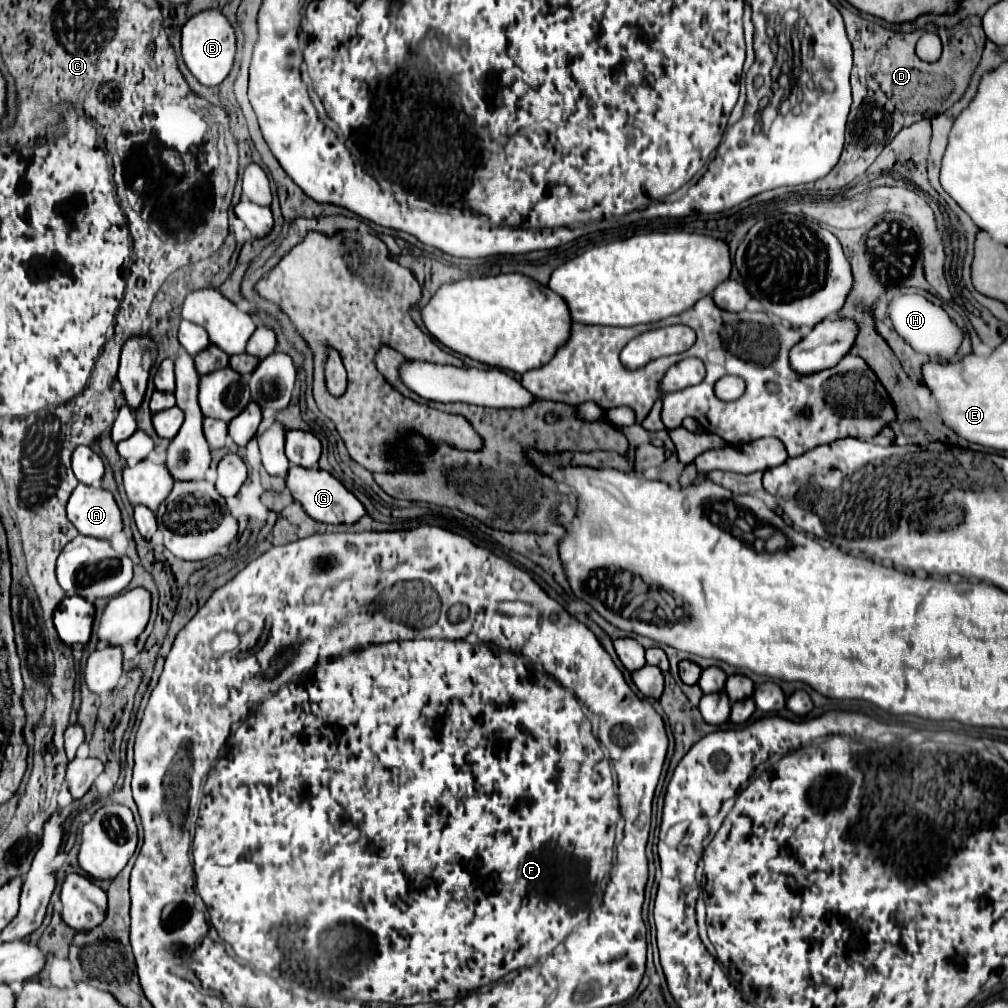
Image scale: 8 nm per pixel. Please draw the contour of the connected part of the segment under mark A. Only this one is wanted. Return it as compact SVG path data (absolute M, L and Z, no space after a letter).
M77 486L69 498L69 504L67 504L67 518L79 530L79 534L93 536L93 538L105 538L107 540L113 532L119 532L123 528L121 512L119 512L111 492L107 492L103 488L93 490L91 486Z

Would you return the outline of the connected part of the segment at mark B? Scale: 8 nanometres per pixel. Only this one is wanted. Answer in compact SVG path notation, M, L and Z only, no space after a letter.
M205 10L195 14L193 18L187 20L187 24L181 30L181 54L183 62L189 68L189 72L207 88L221 84L231 66L233 66L233 56L235 56L235 32L227 18L219 10Z

